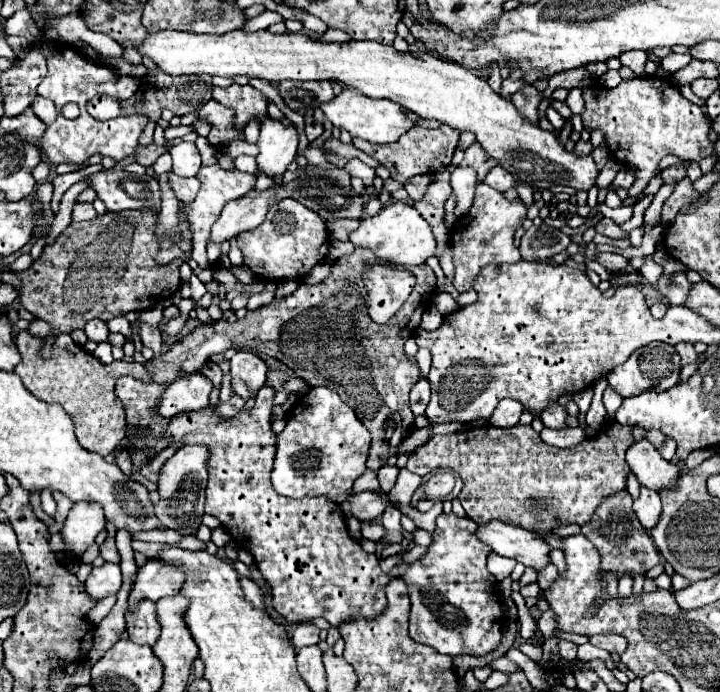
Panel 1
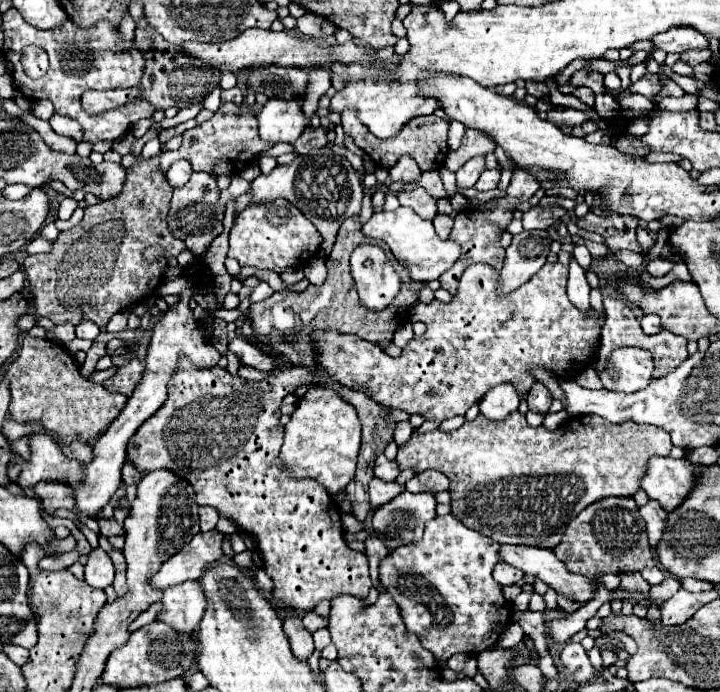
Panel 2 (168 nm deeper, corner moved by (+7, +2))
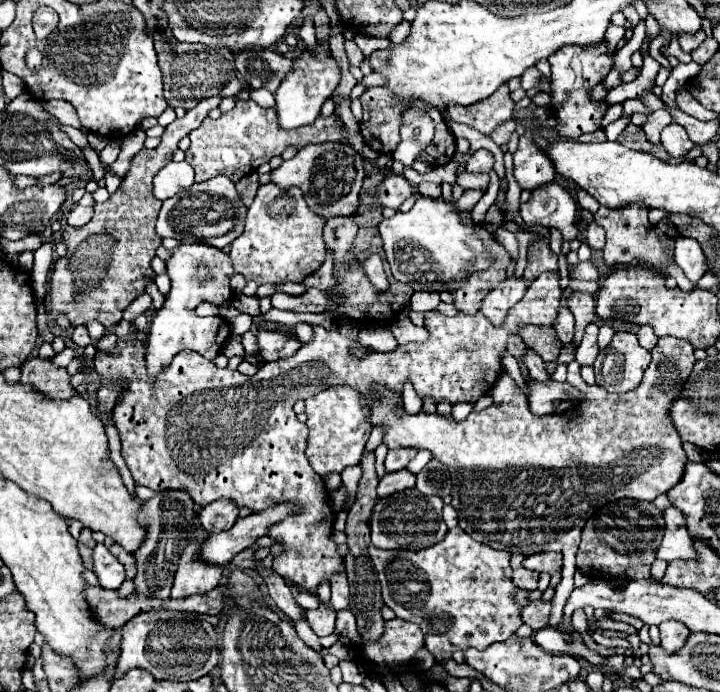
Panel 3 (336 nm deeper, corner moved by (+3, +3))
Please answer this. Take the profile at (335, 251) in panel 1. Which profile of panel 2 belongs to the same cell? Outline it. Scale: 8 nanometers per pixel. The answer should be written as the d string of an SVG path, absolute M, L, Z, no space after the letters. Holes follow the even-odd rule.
M330 147L310 151L304 157L296 157L288 165L278 165L268 175L258 175L250 183L250 189L254 195L252 203L268 203L278 197L284 197L292 205L296 205L316 225L316 229L324 237L324 241L320 245L322 257L330 255L332 243L336 241L336 233L338 233L342 221L358 215L362 197L364 197L360 173L350 165L350 161L346 157L336 155Z

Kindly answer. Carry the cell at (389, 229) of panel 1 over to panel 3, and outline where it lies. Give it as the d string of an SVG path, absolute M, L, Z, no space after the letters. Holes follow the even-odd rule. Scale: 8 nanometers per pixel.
M418 198L408 212L396 212L392 218L384 218L378 224L378 232L384 240L386 260L390 262L396 280L412 286L412 290L452 290L456 278L476 262L480 270L488 264L484 248L472 238L472 226L460 222L460 212L452 202Z

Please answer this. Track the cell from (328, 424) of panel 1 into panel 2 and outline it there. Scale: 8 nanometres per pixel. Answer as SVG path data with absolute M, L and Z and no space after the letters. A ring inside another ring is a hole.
M312 387L308 389L292 413L290 423L286 425L284 445L280 451L282 461L288 465L290 473L296 479L316 479L328 489L330 495L336 495L340 489L352 481L356 469L356 457L360 451L360 421L356 409L346 403L334 389Z

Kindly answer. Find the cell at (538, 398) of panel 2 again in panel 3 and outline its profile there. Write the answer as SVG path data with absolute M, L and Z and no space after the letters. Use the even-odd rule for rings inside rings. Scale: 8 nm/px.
M528 350L528 354L526 354L526 368L534 382L548 382L550 374L546 370L546 364L534 350Z

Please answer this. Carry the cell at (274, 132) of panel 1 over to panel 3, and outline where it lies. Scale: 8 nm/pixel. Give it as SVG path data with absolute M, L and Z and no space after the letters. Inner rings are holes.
M318 46L318 54L312 56L310 52L304 52L296 60L296 70L284 78L280 88L276 90L276 116L278 116L278 126L288 130L288 128L300 128L312 124L318 114L322 104L332 96L340 82L340 68L334 62L334 58L328 52L328 46Z

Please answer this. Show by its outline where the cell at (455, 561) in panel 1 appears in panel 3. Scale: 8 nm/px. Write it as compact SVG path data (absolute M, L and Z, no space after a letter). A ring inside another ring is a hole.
M460 526L424 550L380 550L370 546L384 604L402 620L416 622L426 638L428 652L438 664L452 658L456 650L484 650L494 642L510 638L522 626L520 610L528 604L526 590L512 584L510 552L494 550L476 542Z

